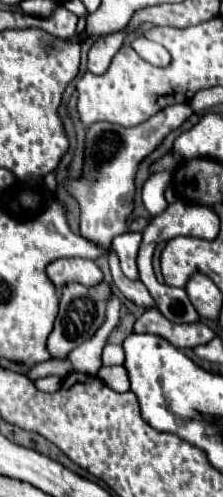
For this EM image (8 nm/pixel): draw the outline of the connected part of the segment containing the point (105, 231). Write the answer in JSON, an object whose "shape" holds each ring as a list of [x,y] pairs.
{"shape":[[[188,103],[170,105],[148,121],[136,127],[120,127],[114,123],[94,123],[86,133],[86,161],[84,161],[84,175],[74,181],[68,179],[68,191],[78,199],[82,215],[80,215],[80,235],[100,247],[108,247],[112,237],[133,231],[126,223],[128,216],[134,209],[135,176],[138,163],[150,155],[160,141],[174,129],[178,129],[188,117],[192,109]]]}

